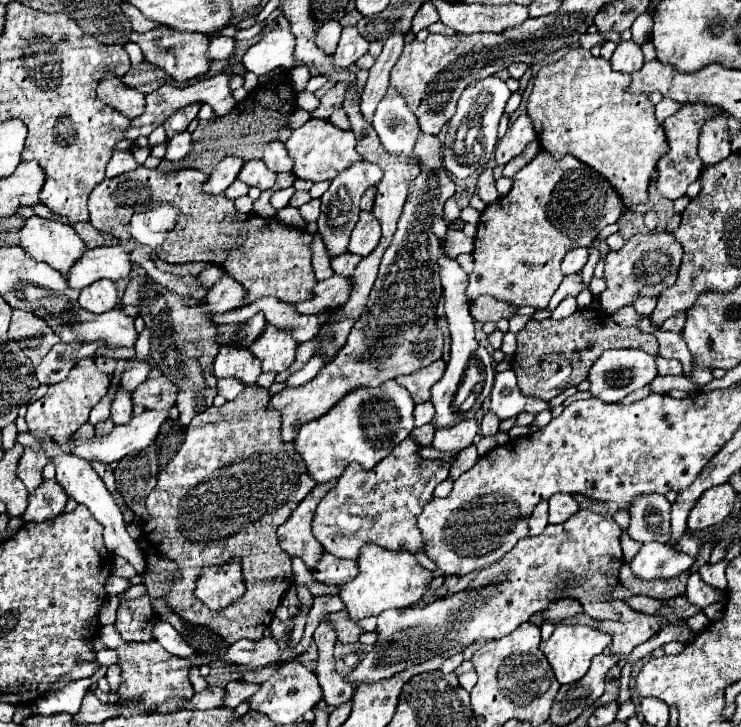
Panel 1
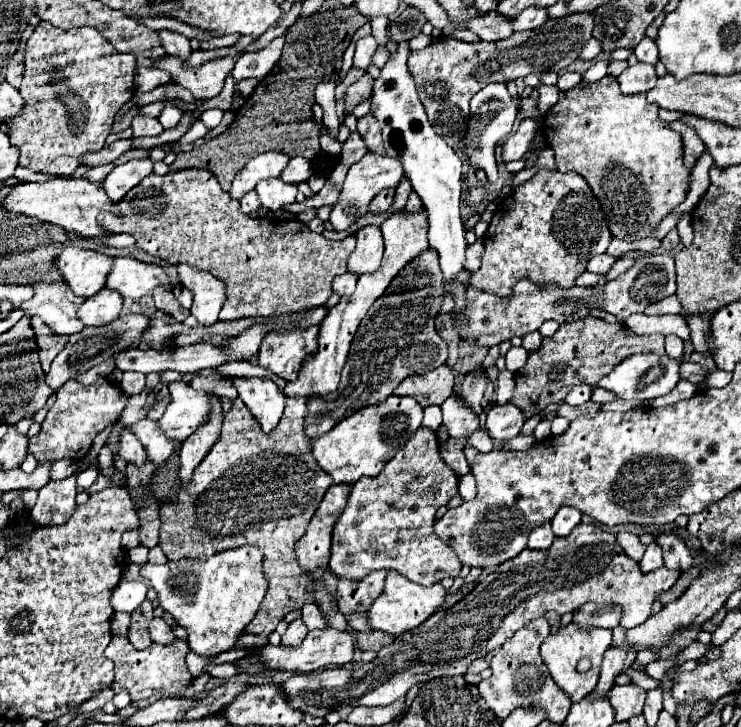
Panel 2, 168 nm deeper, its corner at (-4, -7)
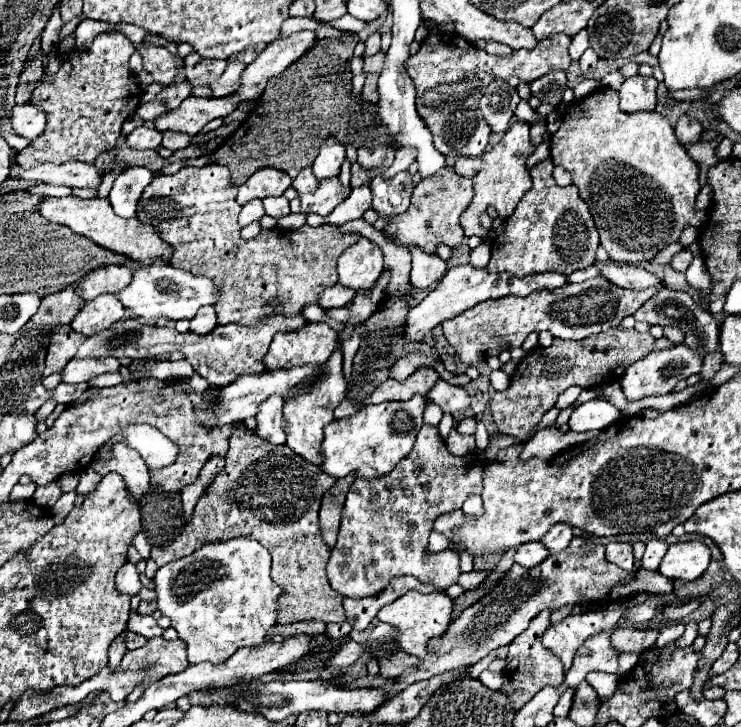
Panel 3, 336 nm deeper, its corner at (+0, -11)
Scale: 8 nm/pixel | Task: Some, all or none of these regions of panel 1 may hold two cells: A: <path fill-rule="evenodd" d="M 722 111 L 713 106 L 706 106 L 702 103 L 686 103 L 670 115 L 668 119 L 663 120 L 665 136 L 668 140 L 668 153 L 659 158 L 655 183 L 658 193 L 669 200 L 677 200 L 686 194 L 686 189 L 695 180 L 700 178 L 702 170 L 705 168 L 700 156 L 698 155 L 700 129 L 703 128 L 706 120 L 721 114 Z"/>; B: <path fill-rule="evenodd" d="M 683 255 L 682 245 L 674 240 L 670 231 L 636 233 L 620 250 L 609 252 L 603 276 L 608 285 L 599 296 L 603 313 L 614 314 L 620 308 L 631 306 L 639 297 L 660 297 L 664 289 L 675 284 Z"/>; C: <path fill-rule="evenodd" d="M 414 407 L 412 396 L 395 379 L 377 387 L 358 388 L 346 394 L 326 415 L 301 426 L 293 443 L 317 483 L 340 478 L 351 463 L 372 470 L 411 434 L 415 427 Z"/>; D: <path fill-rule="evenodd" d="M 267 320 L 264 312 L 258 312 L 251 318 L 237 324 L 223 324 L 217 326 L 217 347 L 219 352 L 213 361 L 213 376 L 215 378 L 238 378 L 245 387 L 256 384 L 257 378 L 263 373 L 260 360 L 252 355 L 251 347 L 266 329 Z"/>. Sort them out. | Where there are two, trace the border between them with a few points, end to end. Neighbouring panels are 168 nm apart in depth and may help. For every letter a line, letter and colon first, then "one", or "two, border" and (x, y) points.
A: one
B: one
C: one
D: two, border (218, 346), (220, 344), (234, 344), (250, 349)

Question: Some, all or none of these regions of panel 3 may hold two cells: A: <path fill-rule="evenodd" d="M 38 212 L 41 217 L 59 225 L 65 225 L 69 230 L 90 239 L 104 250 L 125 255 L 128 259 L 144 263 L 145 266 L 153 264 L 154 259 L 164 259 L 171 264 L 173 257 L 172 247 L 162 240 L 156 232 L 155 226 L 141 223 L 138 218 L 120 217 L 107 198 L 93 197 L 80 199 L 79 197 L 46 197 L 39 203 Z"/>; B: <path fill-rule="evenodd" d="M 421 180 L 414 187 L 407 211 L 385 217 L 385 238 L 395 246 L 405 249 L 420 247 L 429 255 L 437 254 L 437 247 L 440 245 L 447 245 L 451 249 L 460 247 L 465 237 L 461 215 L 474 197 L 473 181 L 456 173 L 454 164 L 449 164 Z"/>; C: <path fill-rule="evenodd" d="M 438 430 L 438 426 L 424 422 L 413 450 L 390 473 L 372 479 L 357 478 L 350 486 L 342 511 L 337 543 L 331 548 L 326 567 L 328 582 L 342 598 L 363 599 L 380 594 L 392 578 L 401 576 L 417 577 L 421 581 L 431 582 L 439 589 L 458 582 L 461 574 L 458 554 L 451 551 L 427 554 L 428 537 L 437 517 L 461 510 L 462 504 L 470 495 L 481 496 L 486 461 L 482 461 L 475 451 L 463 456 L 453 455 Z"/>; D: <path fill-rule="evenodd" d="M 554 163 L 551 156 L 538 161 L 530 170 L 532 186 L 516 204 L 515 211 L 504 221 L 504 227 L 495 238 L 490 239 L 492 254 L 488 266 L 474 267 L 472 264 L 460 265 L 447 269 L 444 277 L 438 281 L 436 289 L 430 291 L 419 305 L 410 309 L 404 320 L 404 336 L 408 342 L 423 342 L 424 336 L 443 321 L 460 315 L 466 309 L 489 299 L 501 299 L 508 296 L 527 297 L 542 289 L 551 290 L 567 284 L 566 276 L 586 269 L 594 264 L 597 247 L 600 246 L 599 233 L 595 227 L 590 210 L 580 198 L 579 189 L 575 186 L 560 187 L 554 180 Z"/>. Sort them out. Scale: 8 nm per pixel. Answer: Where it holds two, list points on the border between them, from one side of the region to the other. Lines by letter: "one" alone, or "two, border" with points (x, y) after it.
A: one
B: one
C: one
D: two, border (485, 267), (490, 271), (504, 271), (521, 277), (548, 271), (565, 276)

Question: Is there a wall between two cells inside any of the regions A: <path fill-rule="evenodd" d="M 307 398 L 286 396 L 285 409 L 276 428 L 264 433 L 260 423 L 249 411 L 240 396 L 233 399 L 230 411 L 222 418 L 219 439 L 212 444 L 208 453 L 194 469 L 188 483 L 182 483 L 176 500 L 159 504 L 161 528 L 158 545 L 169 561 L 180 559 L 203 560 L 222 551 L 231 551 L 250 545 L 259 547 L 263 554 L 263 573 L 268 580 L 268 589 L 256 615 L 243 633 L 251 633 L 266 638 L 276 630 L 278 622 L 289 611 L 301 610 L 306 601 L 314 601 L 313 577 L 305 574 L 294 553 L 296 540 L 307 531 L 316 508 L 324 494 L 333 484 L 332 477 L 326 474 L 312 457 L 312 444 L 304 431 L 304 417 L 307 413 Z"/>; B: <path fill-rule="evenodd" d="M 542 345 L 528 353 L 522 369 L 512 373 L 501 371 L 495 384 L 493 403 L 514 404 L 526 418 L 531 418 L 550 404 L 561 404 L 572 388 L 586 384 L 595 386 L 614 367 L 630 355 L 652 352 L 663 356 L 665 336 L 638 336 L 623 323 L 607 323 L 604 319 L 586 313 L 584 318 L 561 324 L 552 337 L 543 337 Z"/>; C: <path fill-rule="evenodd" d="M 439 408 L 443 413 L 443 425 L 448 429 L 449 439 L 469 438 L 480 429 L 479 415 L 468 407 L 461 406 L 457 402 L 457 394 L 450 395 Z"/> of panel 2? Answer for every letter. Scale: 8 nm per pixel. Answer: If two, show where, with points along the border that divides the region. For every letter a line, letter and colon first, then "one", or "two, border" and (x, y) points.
A: one
B: two, border (513, 373), (514, 387), (511, 394), (511, 403)
C: one

